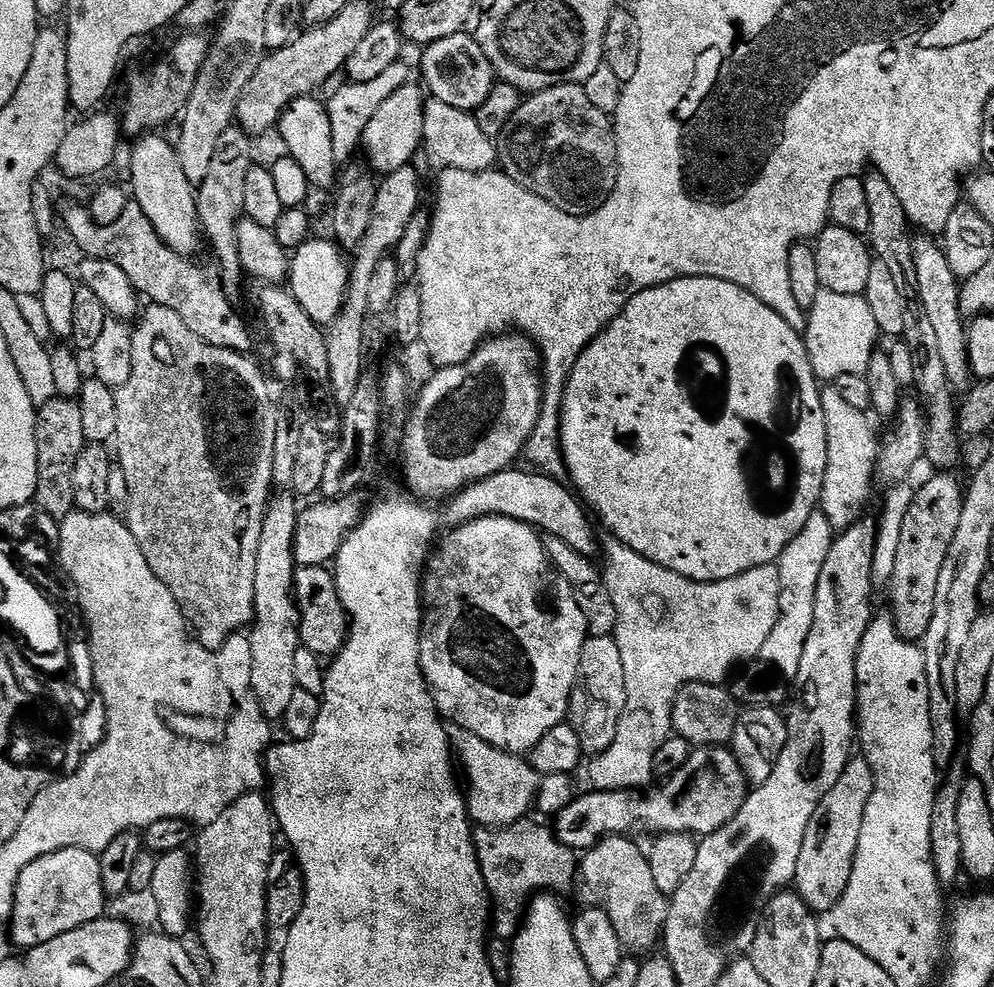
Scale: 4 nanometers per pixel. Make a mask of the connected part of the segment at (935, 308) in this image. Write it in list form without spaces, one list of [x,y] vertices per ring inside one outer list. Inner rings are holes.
[[[920,234],[913,239],[914,274],[918,274],[918,294],[920,305],[926,310],[926,318],[938,337],[938,351],[942,354],[942,363],[946,366],[946,378],[957,393],[963,394],[972,387],[974,377],[970,370],[968,357],[968,330],[966,318],[960,312],[960,285],[954,270],[946,262],[943,247],[936,244],[931,235]]]

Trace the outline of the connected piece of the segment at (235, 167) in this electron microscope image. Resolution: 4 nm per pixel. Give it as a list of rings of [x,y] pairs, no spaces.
[[[239,126],[227,128],[214,145],[214,155],[210,158],[210,166],[206,169],[206,178],[195,189],[196,218],[203,235],[212,243],[216,251],[216,260],[224,271],[222,287],[225,293],[233,294],[240,288],[239,280],[242,269],[239,260],[236,226],[244,216],[244,183],[246,174],[252,168],[253,137]]]

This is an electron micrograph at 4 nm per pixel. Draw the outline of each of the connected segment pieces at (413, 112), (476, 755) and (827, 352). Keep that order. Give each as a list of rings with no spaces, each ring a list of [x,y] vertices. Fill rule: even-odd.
[[[409,82],[394,91],[386,102],[369,118],[362,137],[362,152],[365,152],[366,163],[373,172],[387,174],[399,168],[409,167],[417,153],[421,151],[424,135],[422,118],[424,117],[425,93],[419,83]]]
[[[449,723],[447,729],[448,741],[452,743],[455,759],[466,781],[469,817],[477,825],[485,828],[505,828],[507,824],[525,819],[530,812],[529,761],[523,755],[503,752],[490,746],[490,742],[482,742],[478,734],[470,734],[470,730],[457,724]],[[462,767],[464,767],[464,772]],[[466,779],[468,779],[468,784]]]
[[[821,288],[820,293],[814,298],[812,308],[807,309],[806,315],[808,329],[802,335],[810,358],[810,366],[814,370],[817,381],[833,382],[842,374],[863,376],[866,366],[870,364],[870,358],[877,349],[876,339],[881,339],[882,336],[878,322],[874,322],[874,313],[870,311],[870,302],[866,302],[863,296],[834,294],[834,290]]]

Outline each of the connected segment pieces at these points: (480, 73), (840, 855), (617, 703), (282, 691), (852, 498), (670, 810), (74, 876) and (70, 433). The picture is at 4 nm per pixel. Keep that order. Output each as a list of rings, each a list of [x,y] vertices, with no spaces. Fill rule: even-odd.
[[[464,32],[454,34],[450,38],[442,38],[425,47],[418,72],[419,75],[424,75],[422,84],[430,93],[431,99],[441,100],[446,102],[446,106],[454,106],[470,113],[475,113],[476,109],[482,106],[482,102],[490,98],[490,90],[498,83],[490,58],[486,58],[482,46],[474,36]]]
[[[863,758],[849,759],[846,770],[834,782],[834,790],[822,798],[818,810],[814,810],[814,818],[810,818],[810,826],[806,826],[806,838],[802,838],[802,850],[798,854],[794,891],[807,902],[808,907],[817,914],[828,912],[846,894],[846,886],[850,886],[850,870],[854,870],[854,858],[858,854],[858,838],[862,838],[863,815],[866,814],[867,803],[875,788],[874,777],[870,766]]]
[[[589,635],[588,641],[582,646],[582,658],[578,662],[578,675],[572,697],[568,703],[567,723],[572,725],[574,734],[578,734],[578,742],[582,742],[585,754],[605,752],[618,730],[618,722],[626,706],[626,670],[622,670],[622,653],[618,651],[615,635]]]
[[[286,492],[286,494],[280,494],[277,497],[275,495],[269,501],[268,509],[263,518],[262,536],[259,538],[258,559],[255,567],[255,614],[248,634],[251,642],[251,688],[264,716],[272,722],[279,721],[284,716],[297,687],[294,680],[295,655],[302,645],[300,643],[300,611],[296,606],[292,586],[296,569],[293,558],[293,538],[298,516],[298,502],[291,493]]]
[[[832,386],[821,391],[822,414],[826,414],[826,482],[822,486],[819,511],[826,514],[833,530],[843,530],[851,526],[861,515],[864,503],[872,492],[872,480],[876,476],[878,455],[878,432],[872,429],[868,412],[856,410],[845,403]]]
[[[724,746],[696,748],[686,764],[661,784],[661,788],[648,790],[653,792],[588,790],[585,796],[577,795],[555,816],[556,837],[573,850],[587,850],[606,836],[632,834],[635,828],[644,827],[652,834],[682,832],[703,838],[729,824],[739,814],[746,795],[744,772],[736,755]]]
[[[81,848],[58,850],[30,862],[30,866],[22,870],[10,925],[12,940],[20,950],[37,948],[42,942],[50,942],[50,938],[58,938],[58,934],[78,930],[78,926],[86,926],[86,922],[101,919],[105,912],[99,855]]]
[[[57,398],[39,405],[36,414],[36,449],[38,450],[38,486],[36,507],[52,516],[53,521],[65,520],[76,508],[74,502],[74,462],[85,446],[82,412],[75,399]]]

